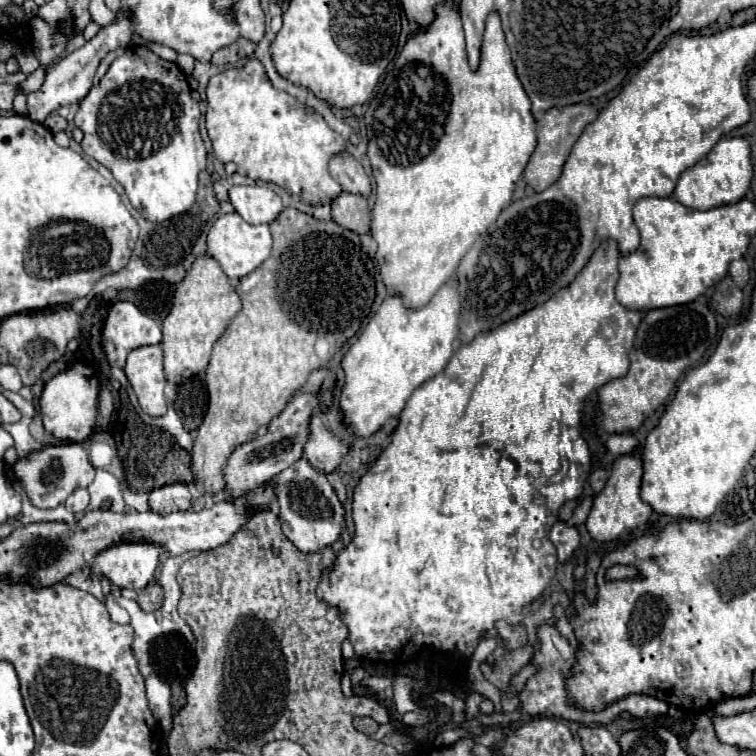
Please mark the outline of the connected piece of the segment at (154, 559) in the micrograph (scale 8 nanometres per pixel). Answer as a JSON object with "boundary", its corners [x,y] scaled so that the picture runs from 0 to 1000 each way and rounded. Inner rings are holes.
{"boundary":[[[152,720],[136,728],[120,746],[123,765],[142,765],[155,778],[187,780],[202,765],[216,725],[205,720]]]}

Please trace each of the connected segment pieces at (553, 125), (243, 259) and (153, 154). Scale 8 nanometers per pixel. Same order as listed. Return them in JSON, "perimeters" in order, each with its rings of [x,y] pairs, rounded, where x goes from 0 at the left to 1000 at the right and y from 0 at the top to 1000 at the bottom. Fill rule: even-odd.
{"perimeters":[[[[753,138],[742,146],[729,143],[724,148],[718,148],[718,167],[716,167],[716,151],[710,151],[710,196],[694,222],[692,238],[697,246],[702,246],[708,254],[718,254],[721,249],[726,249],[729,243],[734,243],[742,233],[742,222],[747,217],[747,212],[753,209],[753,201],[758,196],[758,190],[763,188],[763,183],[769,180],[771,169],[776,164],[782,164],[790,156],[790,146],[779,138]]],[[[313,280],[306,283],[295,283],[290,286],[274,312],[274,336],[282,339],[295,360],[306,368],[306,370],[316,370],[321,365],[327,365],[329,360],[335,360],[343,349],[348,349],[348,344],[356,339],[358,333],[358,304],[356,296],[327,296]]],[[[171,61],[165,71],[144,87],[134,108],[104,135],[99,167],[112,177],[107,188],[110,201],[152,230],[152,238],[165,249],[176,275],[200,294],[216,294],[247,280],[258,267],[261,233],[274,217],[274,198],[263,177],[263,153],[263,138],[253,130],[253,116],[239,90],[205,74],[192,61]]]]}

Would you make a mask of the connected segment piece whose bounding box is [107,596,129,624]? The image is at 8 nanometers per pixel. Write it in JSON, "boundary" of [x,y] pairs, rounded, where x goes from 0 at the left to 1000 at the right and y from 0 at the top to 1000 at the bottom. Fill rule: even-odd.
{"boundary":[[[149,788],[142,791],[142,807],[144,807],[144,812],[147,812],[149,820],[155,820],[155,823],[160,823],[160,825],[168,825],[168,823],[171,823],[171,812],[149,794]]]}

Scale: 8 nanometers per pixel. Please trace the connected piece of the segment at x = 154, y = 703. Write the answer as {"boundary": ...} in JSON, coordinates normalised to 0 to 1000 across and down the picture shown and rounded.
{"boundary":[[[205,892],[194,894],[194,926],[202,947],[221,971],[226,966],[226,910]]]}

